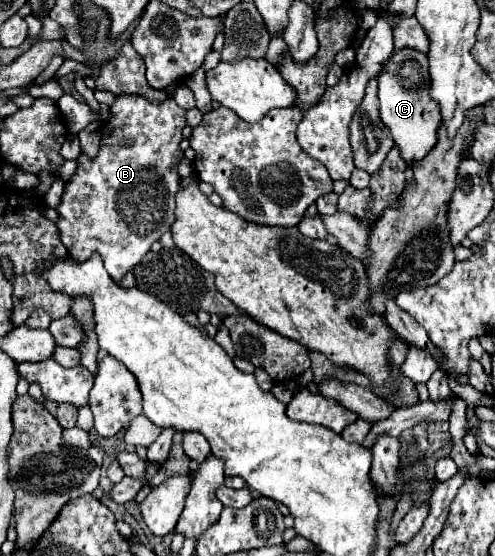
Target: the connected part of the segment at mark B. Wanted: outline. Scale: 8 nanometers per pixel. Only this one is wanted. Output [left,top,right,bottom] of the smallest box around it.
[56,95,186,283]

